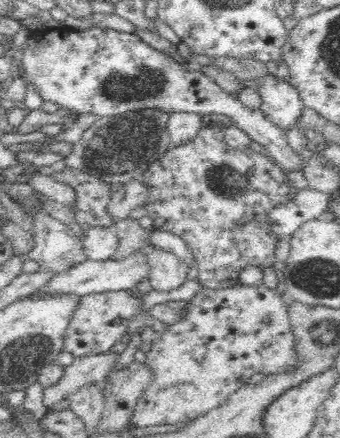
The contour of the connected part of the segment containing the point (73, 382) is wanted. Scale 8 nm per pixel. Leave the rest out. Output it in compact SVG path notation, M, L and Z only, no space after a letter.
M113 352L75 357L73 363L65 368L63 377L44 389L43 404L51 407L73 396L85 384L103 382L114 371L117 357Z

